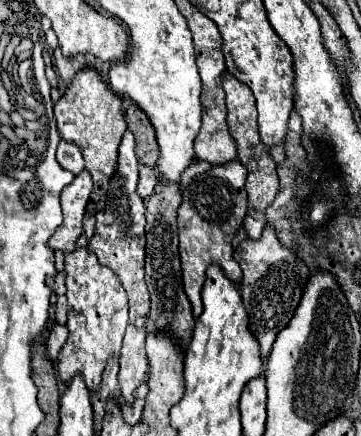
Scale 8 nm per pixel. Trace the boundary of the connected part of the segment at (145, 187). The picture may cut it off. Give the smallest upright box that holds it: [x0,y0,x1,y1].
[138,166,156,198]

